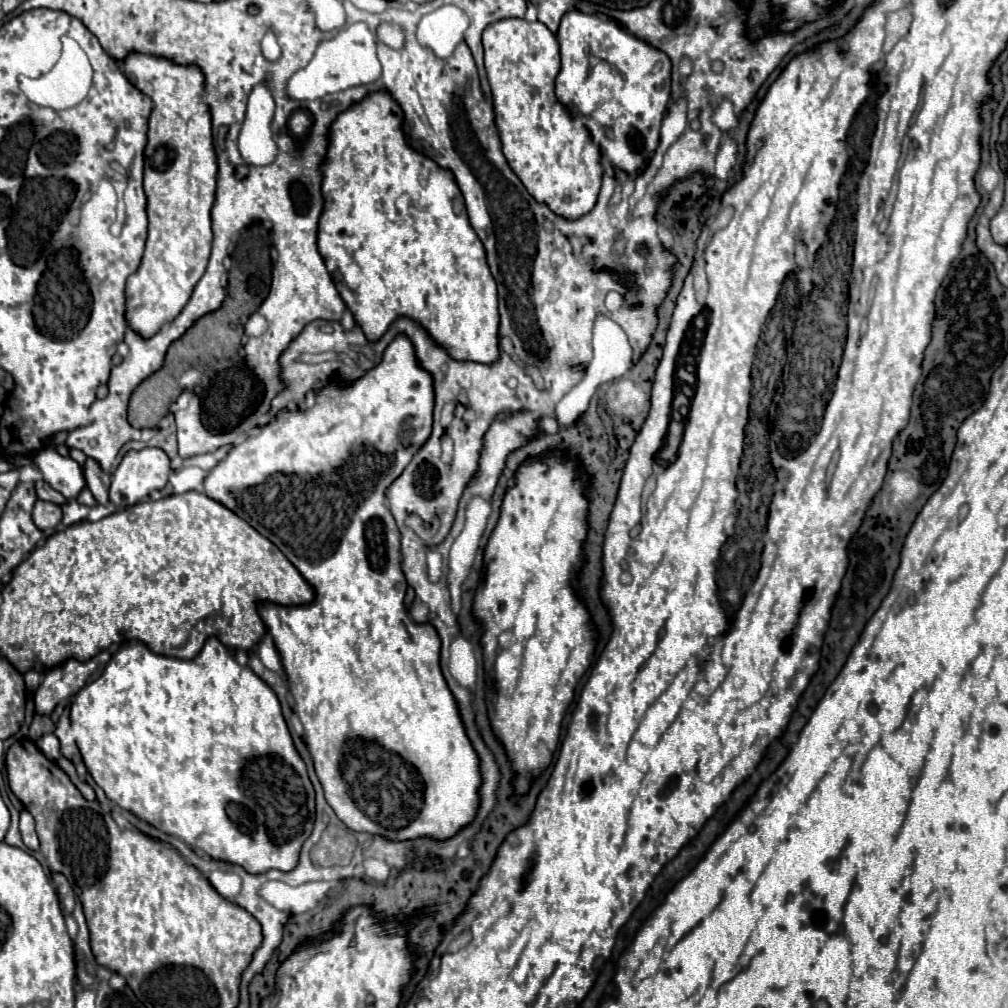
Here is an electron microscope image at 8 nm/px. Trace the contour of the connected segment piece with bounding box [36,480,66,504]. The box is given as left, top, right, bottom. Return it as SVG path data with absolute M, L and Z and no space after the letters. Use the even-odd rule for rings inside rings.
M44 480L36 482L36 494L38 494L40 500L48 500L48 502L54 502L54 504L64 504L66 502L66 498L60 492L56 492L50 484L46 484Z

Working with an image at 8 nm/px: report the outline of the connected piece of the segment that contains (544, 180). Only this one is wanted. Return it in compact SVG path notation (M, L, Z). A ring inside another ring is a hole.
M506 18L484 30L482 44L496 128L510 168L528 194L560 218L578 220L586 216L598 202L602 164L584 124L574 122L554 96L554 80L560 70L556 36L542 22Z

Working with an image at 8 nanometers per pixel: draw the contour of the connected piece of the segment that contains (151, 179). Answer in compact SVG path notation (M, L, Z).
M130 52L122 60L126 78L146 96L154 100L154 110L148 124L148 144L144 152L144 192L148 196L148 240L140 268L126 282L126 318L130 328L140 336L154 336L166 322L172 322L192 296L194 286L202 278L212 246L210 210L216 198L218 158L212 142L210 106L204 100L204 74L198 66L182 66L170 58Z

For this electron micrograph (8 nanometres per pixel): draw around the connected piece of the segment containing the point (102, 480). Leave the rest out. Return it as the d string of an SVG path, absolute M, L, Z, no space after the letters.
M87 458L84 464L84 476L89 477L89 489L92 490L98 504L108 504L108 488L110 488L110 474L102 472L94 458Z

